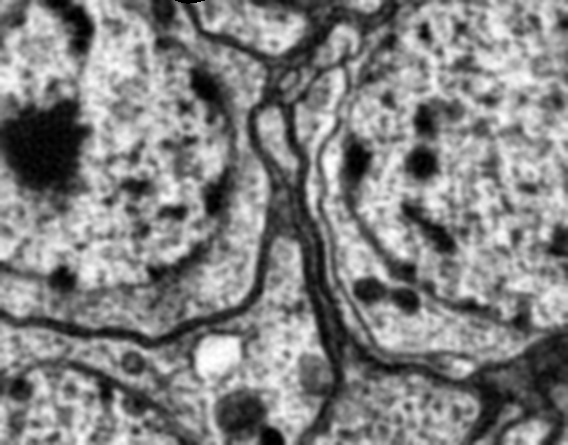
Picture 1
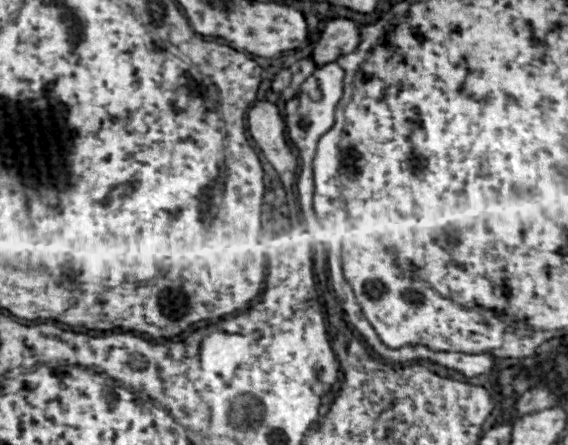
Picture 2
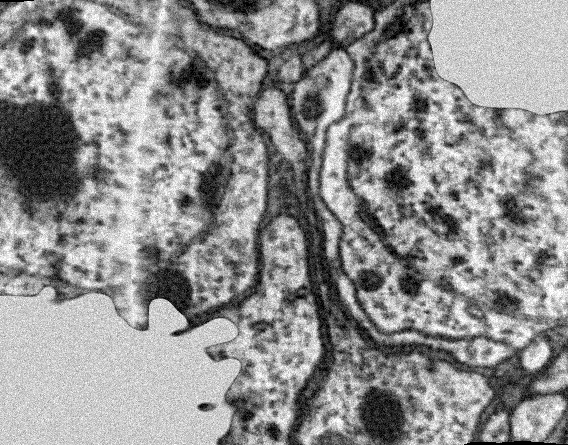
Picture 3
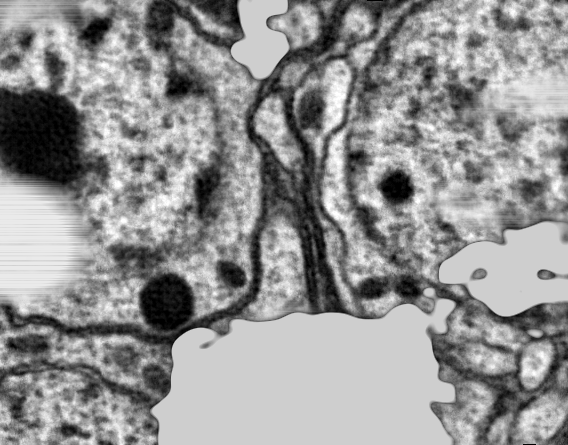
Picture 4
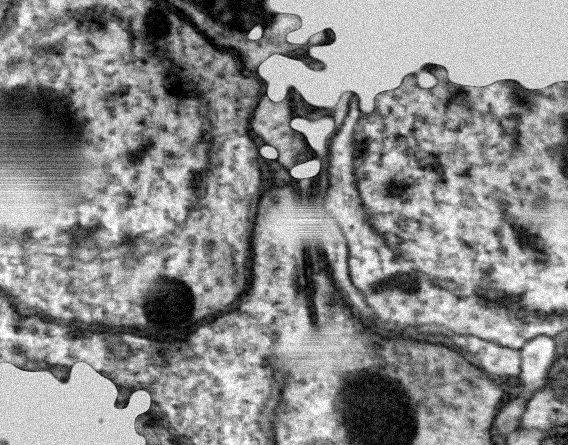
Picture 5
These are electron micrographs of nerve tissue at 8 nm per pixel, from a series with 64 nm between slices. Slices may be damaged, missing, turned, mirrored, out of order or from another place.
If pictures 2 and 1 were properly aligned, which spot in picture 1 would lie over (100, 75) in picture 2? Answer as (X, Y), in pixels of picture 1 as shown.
(106, 75)

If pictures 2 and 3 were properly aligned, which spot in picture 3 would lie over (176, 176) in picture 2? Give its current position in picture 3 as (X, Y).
(183, 167)

